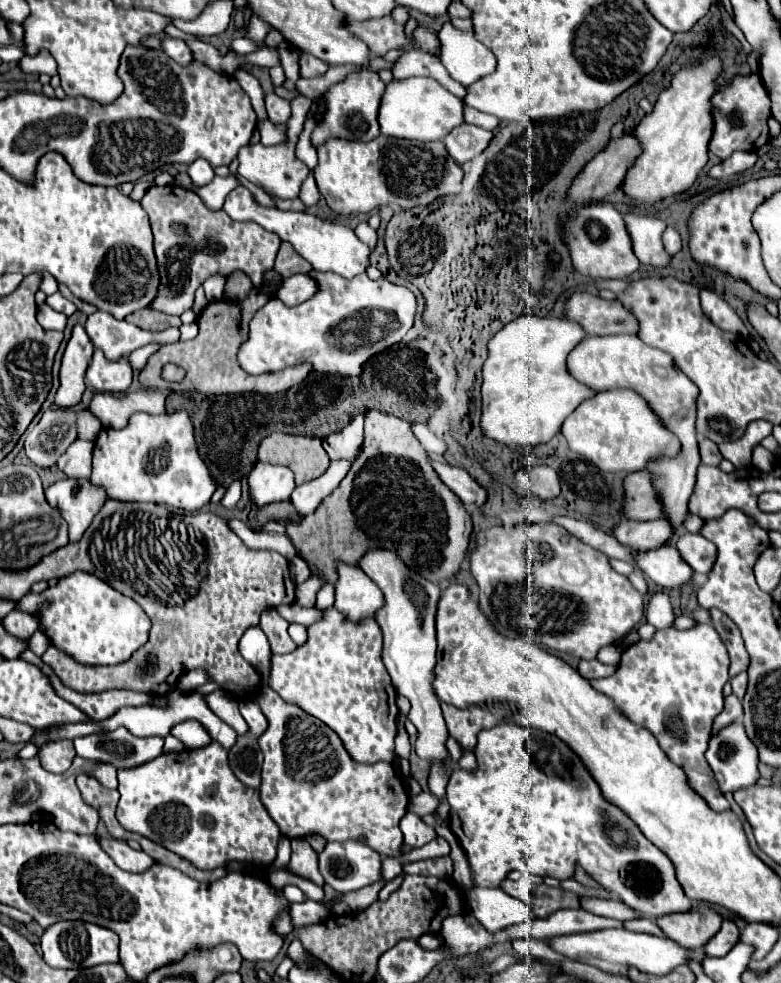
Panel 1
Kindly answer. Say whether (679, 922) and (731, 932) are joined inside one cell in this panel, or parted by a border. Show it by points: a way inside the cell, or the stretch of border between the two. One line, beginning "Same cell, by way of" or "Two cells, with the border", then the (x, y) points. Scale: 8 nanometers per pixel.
Two cells, with the border (704, 949), (707, 942), (719, 932), (724, 921)

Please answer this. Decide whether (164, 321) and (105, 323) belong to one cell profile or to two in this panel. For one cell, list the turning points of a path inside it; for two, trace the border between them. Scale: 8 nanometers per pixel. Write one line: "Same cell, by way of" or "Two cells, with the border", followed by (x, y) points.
Two cells, with the border (125, 319), (127, 322), (133, 323), (143, 330), (156, 333), (170, 327), (180, 327)

